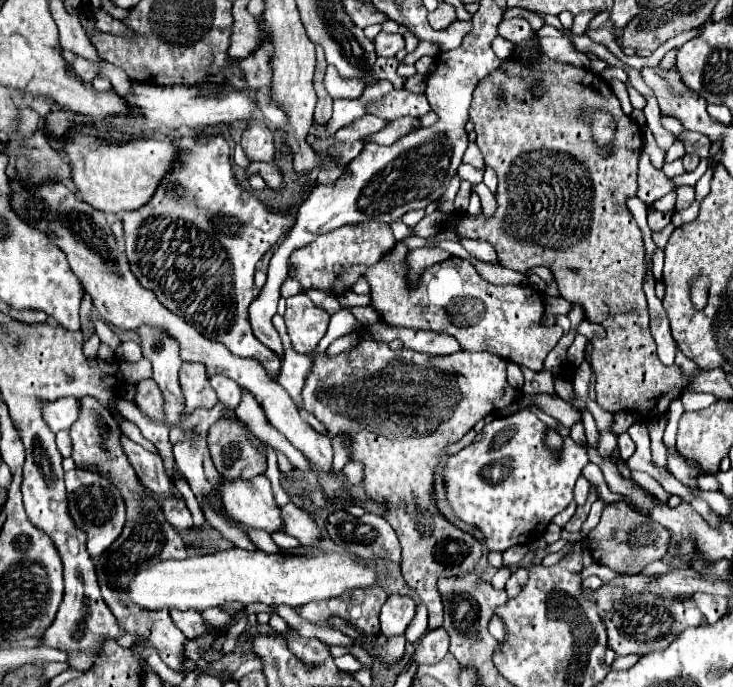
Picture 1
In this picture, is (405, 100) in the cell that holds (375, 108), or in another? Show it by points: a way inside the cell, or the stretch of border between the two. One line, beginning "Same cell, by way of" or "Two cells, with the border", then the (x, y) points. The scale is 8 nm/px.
Same cell, by way of (392, 111)

